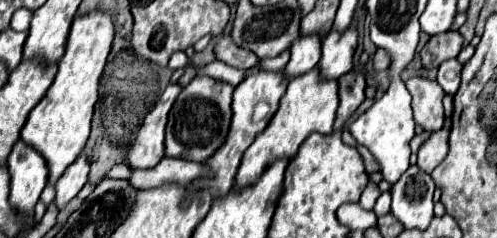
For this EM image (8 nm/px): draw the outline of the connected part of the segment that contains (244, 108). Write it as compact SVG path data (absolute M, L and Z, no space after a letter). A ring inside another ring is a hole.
M257 71L257 73L251 73L247 75L247 79L235 89L233 93L233 119L231 119L231 129L229 129L229 135L227 135L227 141L225 145L205 163L211 171L215 171L215 179L199 179L199 181L205 181L209 187L211 187L211 193L213 195L227 195L227 191L233 189L235 185L235 175L237 175L237 169L239 169L239 163L241 163L241 157L245 153L245 149L255 141L255 137L269 125L271 117L275 115L277 107L279 107L279 99L281 95L285 93L285 87L287 87L287 77L279 71ZM259 101L267 101L269 107L271 107L271 113L267 113L263 119L257 119L255 115L255 109L257 109L257 103Z

